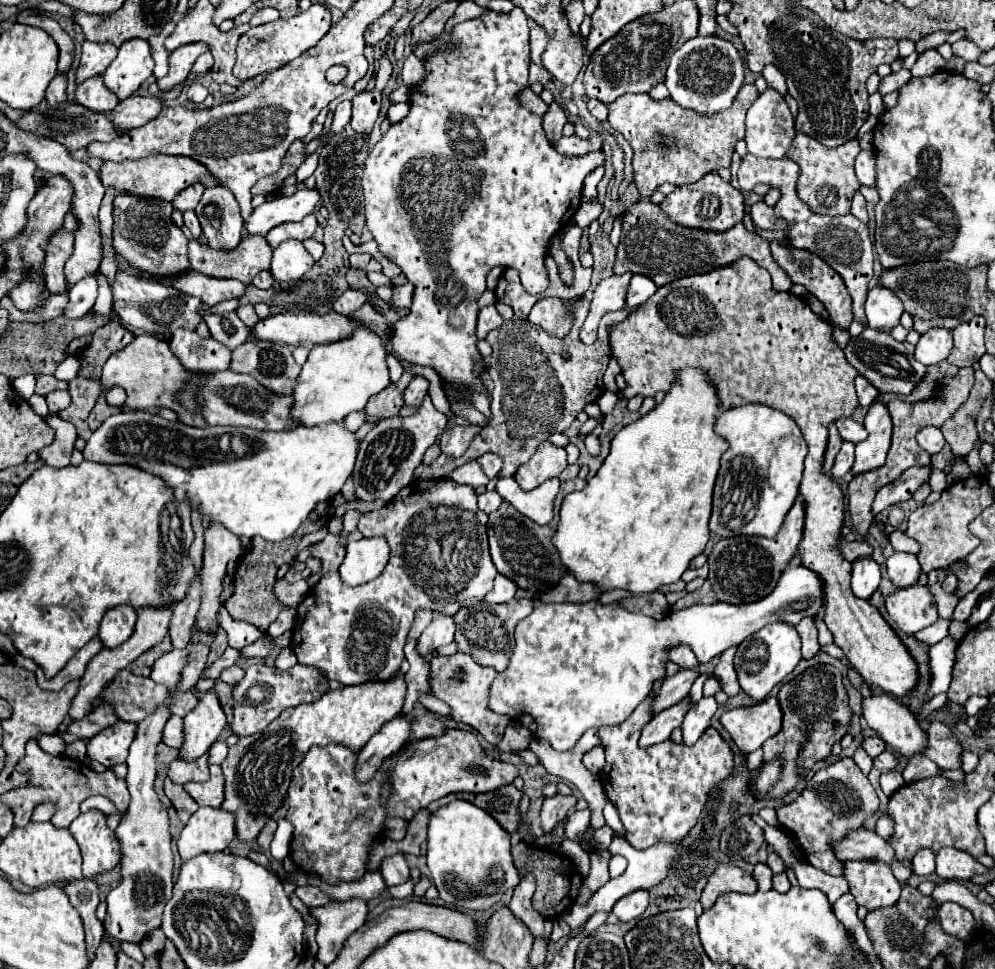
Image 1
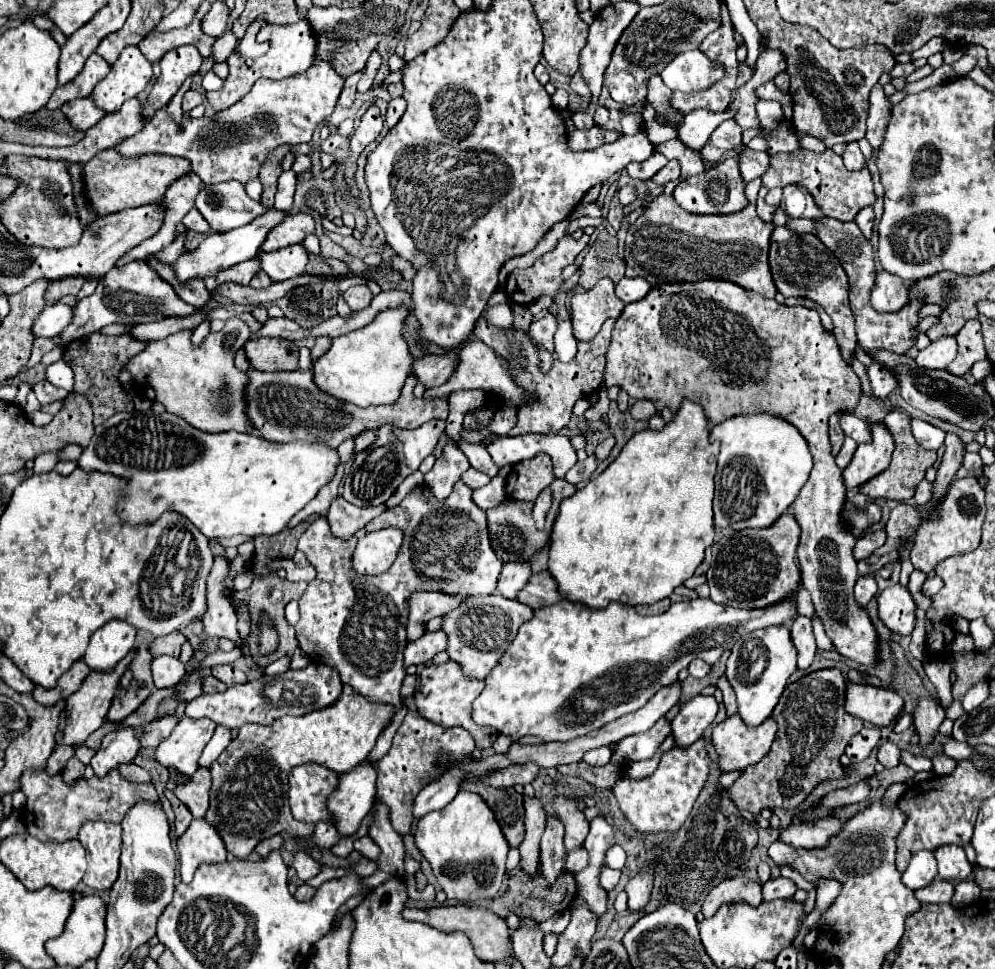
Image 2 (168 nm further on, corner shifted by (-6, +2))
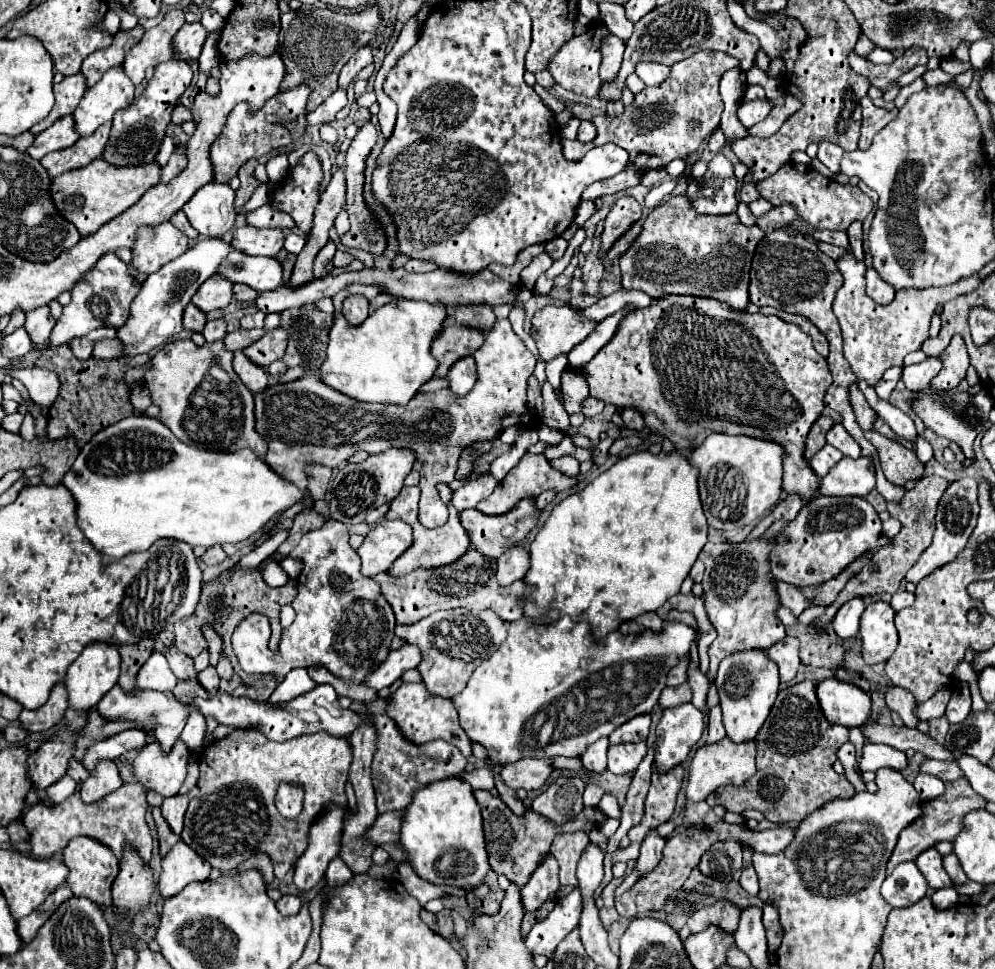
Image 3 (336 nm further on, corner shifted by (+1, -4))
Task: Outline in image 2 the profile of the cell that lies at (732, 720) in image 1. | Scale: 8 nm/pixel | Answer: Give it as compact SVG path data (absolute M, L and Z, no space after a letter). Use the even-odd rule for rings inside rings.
M740 714L728 716L716 724L712 732L714 748L720 754L720 768L724 772L744 770L764 758L774 742L778 724L774 718L764 720L760 726L748 726Z

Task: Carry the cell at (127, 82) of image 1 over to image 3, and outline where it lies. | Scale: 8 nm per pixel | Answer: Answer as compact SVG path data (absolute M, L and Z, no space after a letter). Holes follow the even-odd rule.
M121 66L107 70L101 80L83 94L79 106L73 112L75 132L79 138L91 136L101 124L109 122L117 110L131 106L135 98L133 92L135 86L129 82L129 78L125 78Z

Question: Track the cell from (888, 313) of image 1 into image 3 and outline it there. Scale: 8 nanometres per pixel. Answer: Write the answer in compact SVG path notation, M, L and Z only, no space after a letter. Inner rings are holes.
M867 268L867 296L873 298L877 304L889 304L895 296L893 286L889 286L875 268Z

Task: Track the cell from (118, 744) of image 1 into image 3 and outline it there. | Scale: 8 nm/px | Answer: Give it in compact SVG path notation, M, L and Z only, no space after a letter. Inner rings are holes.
M101 762L101 766L97 766L93 770L93 774L81 784L81 800L85 804L99 802L105 796L109 796L111 792L119 790L121 786L123 786L123 782L119 778L119 770L117 770L115 762Z

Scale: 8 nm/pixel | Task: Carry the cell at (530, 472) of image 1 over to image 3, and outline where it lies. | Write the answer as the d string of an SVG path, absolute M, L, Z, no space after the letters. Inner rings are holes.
M525 454L519 464L497 484L497 488L493 490L493 494L489 494L485 500L481 500L477 504L477 510L481 510L487 516L499 516L499 514L507 514L519 500L523 498L535 498L545 490L553 490L553 492L563 492L569 490L577 484L577 478L565 476L559 470L555 470L547 458L543 454Z

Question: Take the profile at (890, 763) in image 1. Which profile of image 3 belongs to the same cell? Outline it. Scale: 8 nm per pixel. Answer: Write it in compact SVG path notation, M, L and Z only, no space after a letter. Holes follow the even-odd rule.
M925 760L921 766L923 774L933 774L937 778L941 778L943 782L953 782L957 778L963 776L963 770L959 768L957 762L945 762L945 760Z

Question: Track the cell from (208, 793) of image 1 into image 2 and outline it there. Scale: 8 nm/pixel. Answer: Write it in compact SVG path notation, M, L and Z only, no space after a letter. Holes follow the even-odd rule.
M198 768L190 782L178 786L174 794L188 806L194 818L202 818L210 806L210 786L212 786L210 770Z

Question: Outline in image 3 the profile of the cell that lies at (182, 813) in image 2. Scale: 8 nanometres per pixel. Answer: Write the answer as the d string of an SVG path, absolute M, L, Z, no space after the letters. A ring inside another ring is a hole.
M153 808L153 820L157 826L157 838L159 838L159 854L161 858L165 858L165 854L179 842L179 836L169 832L169 826L165 826L163 818L161 818L161 810Z

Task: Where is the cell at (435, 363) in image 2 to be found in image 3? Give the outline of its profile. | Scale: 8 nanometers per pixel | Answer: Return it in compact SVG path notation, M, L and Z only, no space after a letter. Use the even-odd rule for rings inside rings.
M445 326L441 336L433 342L431 352L439 362L437 376L445 376L447 370L457 362L459 358L473 356L485 342L485 334L475 328L465 328L465 326Z

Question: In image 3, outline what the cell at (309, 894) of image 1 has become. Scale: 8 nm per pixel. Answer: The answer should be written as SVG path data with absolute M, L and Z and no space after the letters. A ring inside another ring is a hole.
M281 896L277 902L275 902L277 910L283 914L283 916L295 916L297 910L301 910L301 900L297 896Z

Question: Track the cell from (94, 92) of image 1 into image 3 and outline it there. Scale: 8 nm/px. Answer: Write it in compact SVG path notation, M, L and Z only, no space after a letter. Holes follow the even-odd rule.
M65 116L59 118L53 126L49 126L45 132L41 132L35 142L27 148L27 154L35 160L41 160L45 154L55 152L55 150L63 150L69 148L77 142L77 134L73 130L73 118Z

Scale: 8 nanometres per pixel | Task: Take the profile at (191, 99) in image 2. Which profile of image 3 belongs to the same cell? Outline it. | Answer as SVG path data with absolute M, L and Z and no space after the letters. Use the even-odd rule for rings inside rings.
M177 104L177 106L175 106L175 110L173 110L173 118L171 118L171 122L173 122L173 124L177 124L177 126L181 126L181 124L183 124L183 122L187 122L187 120L193 120L191 110L187 110L183 104Z

